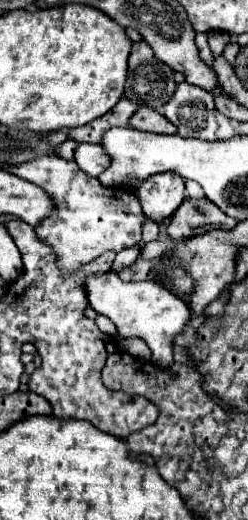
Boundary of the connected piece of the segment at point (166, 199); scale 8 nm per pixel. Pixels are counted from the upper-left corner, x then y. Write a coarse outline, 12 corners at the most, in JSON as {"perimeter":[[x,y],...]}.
{"perimeter":[[176,173],[144,179],[136,189],[142,213],[160,223],[184,201]]}

